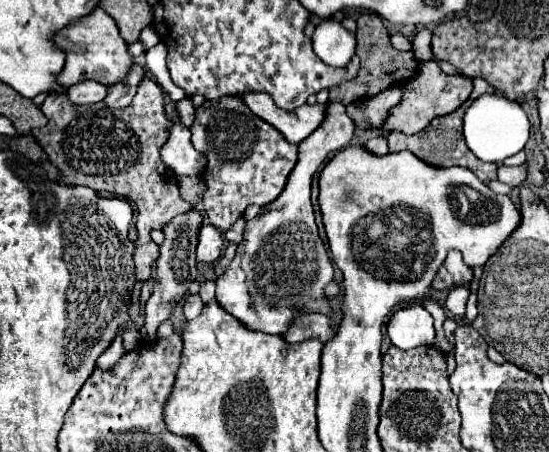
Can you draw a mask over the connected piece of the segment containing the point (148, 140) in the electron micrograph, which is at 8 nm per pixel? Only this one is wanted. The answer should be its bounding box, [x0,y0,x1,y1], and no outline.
[33,80,189,282]

